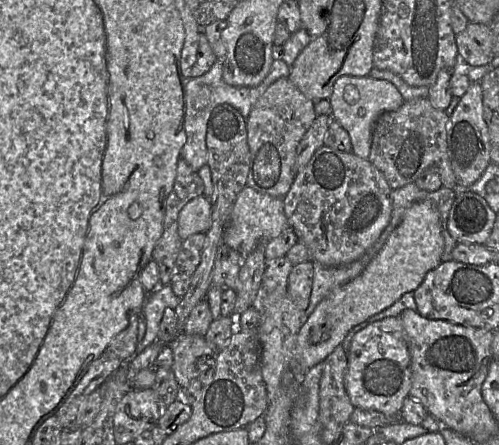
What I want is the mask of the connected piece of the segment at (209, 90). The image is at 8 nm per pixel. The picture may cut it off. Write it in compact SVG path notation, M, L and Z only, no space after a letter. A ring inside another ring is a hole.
M217 60L207 73L199 77L189 79L185 86L186 110L184 129L186 131L187 141L181 150L180 157L183 158L190 167L198 173L199 169L207 165L208 161L206 133L212 112L220 105L231 105L245 118L247 118L252 110L252 107L267 88L279 78L289 78L290 72L291 67L283 60L274 60L269 74L260 85L256 87L236 87L224 82L223 63Z

